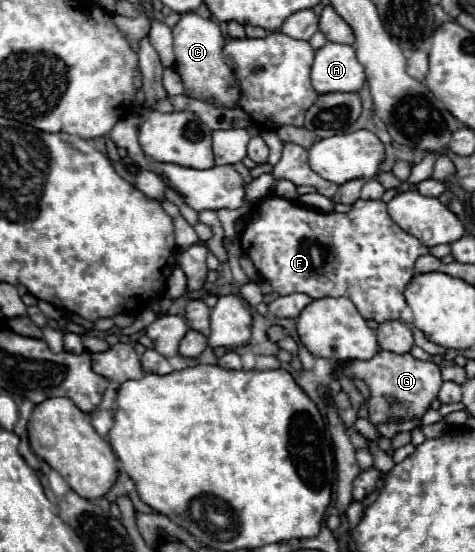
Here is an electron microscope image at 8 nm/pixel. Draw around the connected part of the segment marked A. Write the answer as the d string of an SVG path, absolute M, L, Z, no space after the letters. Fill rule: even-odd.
M326 42L316 50L310 78L318 94L358 92L366 80L364 68L356 60L354 48L336 42Z

